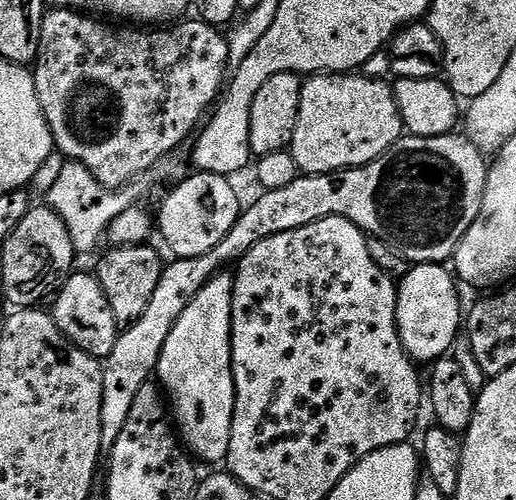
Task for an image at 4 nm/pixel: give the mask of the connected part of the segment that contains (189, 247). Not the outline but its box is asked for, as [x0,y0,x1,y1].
[157,172,241,258]

